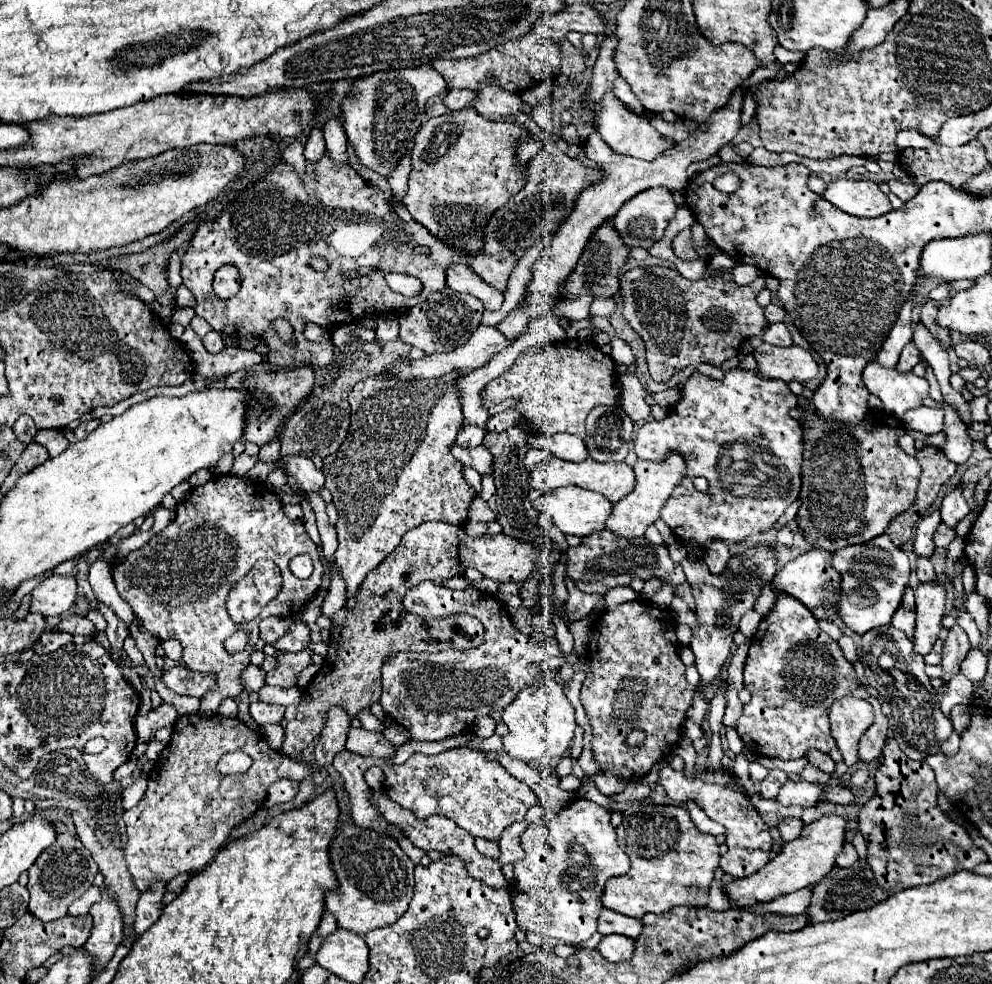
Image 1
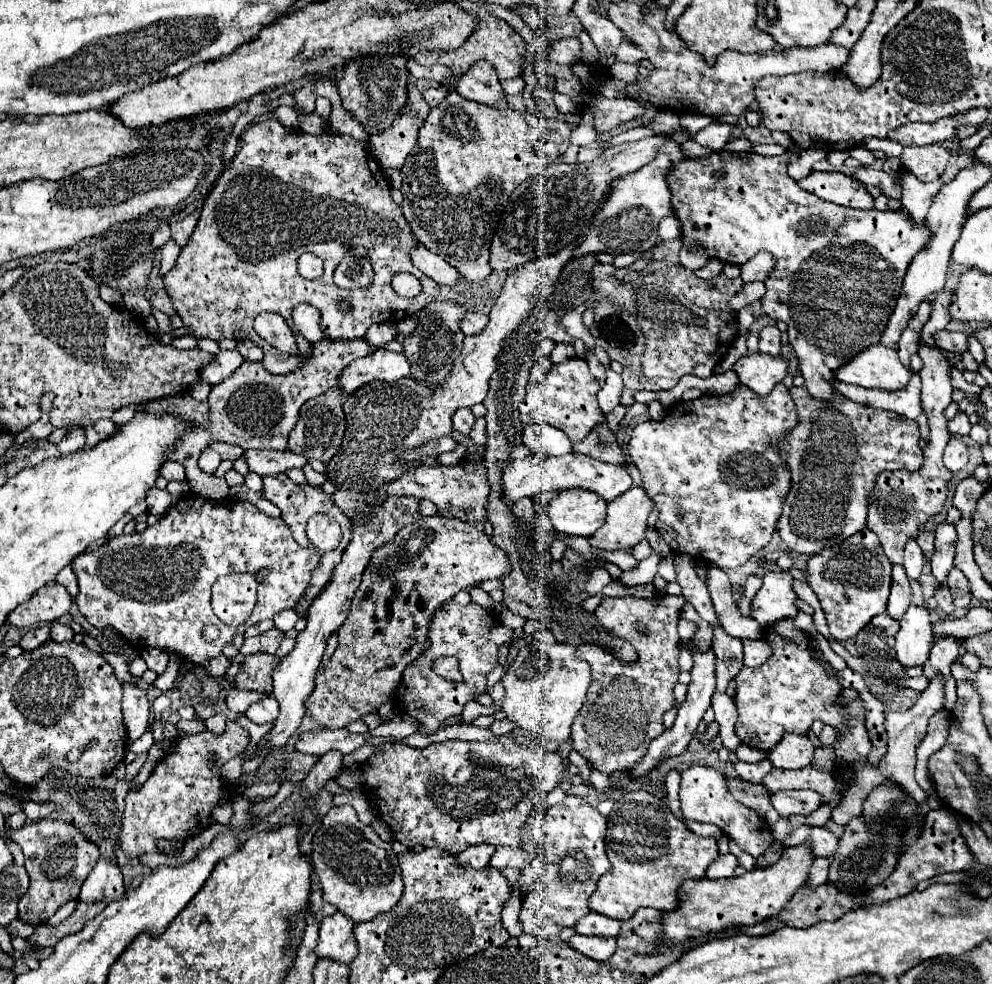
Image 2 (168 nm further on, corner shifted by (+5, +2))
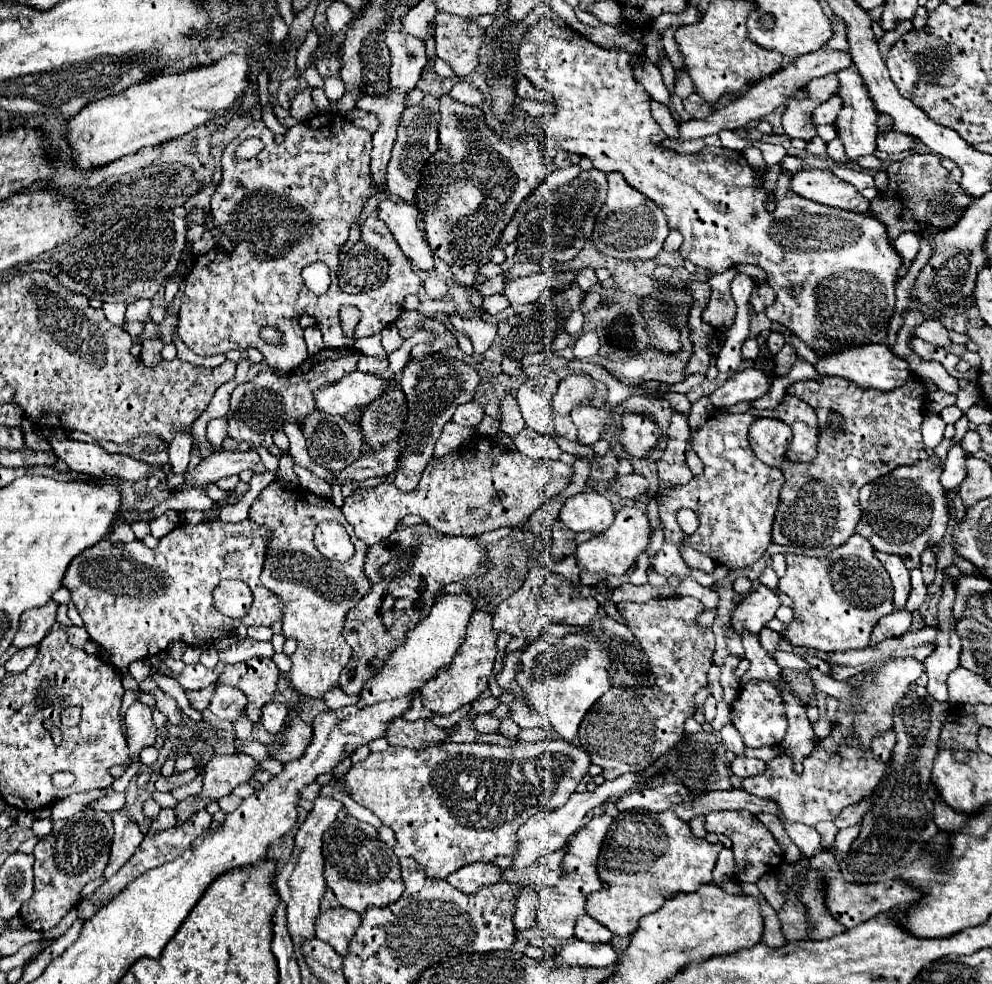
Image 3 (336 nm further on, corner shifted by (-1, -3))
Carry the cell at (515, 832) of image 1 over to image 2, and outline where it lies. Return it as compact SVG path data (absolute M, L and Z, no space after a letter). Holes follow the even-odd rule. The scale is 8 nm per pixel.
M499 847L491 858L491 866L497 870L503 868L525 868L529 864L529 855L521 848Z

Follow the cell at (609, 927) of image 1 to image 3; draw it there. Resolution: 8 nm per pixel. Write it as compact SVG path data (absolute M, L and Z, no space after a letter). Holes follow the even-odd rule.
M583 915L583 919L579 919L579 923L575 925L575 937L587 943L609 943L613 933L607 931L605 925L601 925L599 921L591 919L589 915Z

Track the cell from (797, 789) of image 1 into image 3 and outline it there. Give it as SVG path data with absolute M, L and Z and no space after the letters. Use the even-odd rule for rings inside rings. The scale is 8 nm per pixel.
M913 657L891 659L873 675L867 673L865 685L857 687L861 693L861 705L865 705L865 709L859 711L841 703L837 721L833 723L831 739L819 741L815 755L803 763L801 773L795 773L791 761L779 755L767 761L767 771L763 775L755 779L743 779L743 789L757 797L777 799L777 805L789 823L817 825L819 821L835 821L847 805L867 797L879 783L885 763L879 763L873 759L873 755L869 755L871 739L893 727L891 707L901 697L905 697L909 685L915 683L921 673L925 673L925 663Z

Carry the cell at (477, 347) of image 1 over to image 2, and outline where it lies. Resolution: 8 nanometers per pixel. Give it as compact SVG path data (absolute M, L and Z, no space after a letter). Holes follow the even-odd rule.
M375 350L373 354L359 358L345 366L345 374L337 380L337 386L347 394L355 394L357 388L371 382L397 382L399 378L409 376L409 362L403 354L389 350Z

